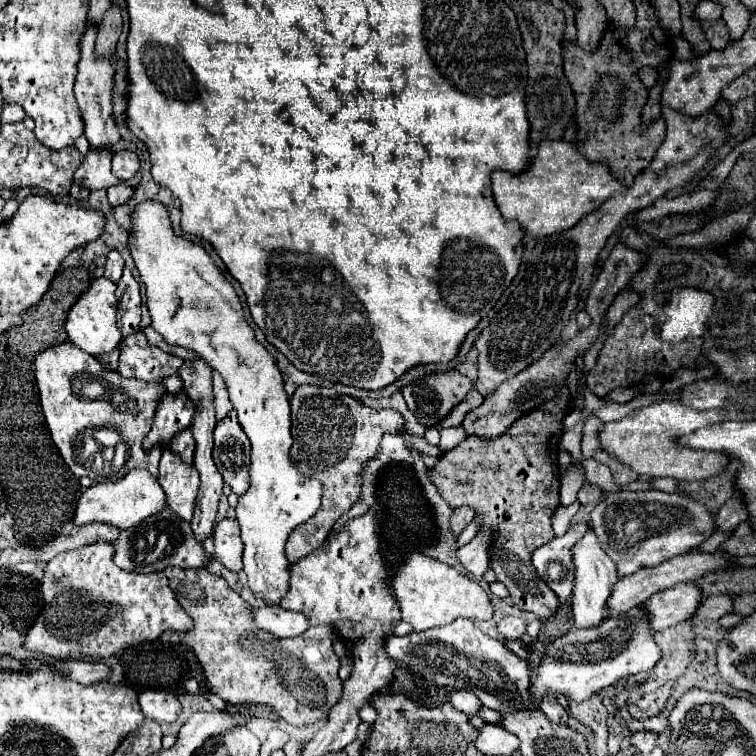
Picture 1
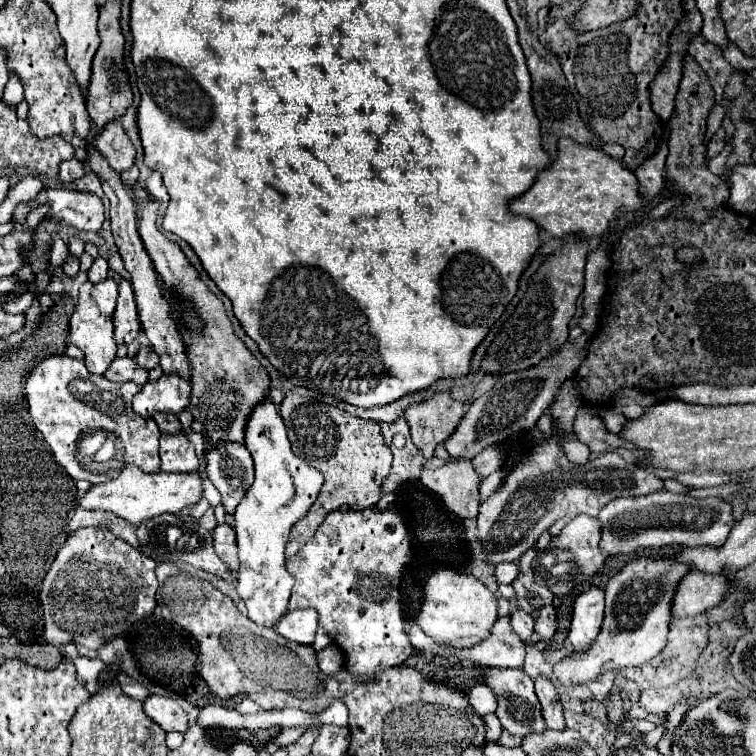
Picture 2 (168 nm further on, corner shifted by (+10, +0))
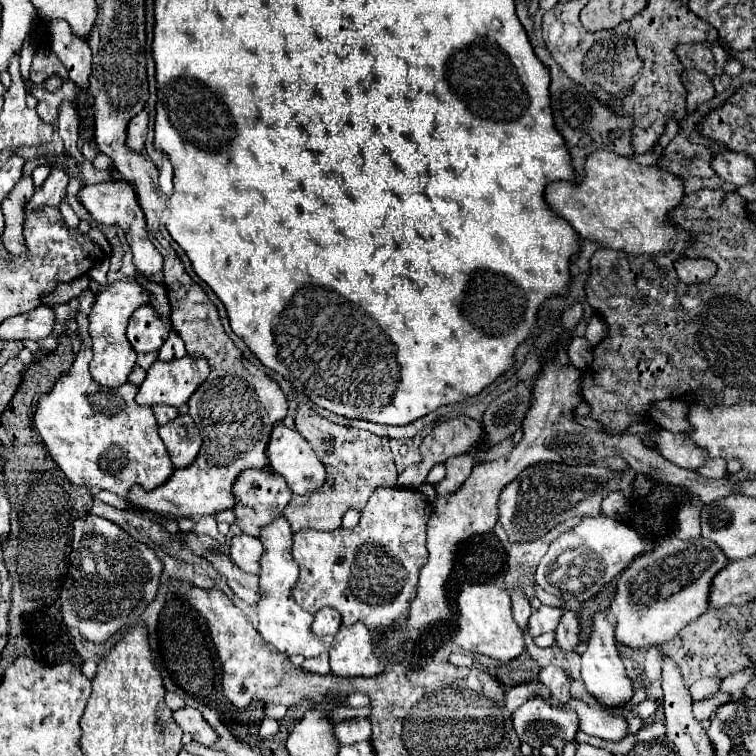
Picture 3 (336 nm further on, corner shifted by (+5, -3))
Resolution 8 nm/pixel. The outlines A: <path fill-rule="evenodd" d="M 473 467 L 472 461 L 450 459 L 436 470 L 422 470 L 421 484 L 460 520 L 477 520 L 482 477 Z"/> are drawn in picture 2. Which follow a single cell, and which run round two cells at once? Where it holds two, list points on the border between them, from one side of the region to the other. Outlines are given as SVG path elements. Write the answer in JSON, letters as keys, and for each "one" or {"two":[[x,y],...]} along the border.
{"A":"one"}

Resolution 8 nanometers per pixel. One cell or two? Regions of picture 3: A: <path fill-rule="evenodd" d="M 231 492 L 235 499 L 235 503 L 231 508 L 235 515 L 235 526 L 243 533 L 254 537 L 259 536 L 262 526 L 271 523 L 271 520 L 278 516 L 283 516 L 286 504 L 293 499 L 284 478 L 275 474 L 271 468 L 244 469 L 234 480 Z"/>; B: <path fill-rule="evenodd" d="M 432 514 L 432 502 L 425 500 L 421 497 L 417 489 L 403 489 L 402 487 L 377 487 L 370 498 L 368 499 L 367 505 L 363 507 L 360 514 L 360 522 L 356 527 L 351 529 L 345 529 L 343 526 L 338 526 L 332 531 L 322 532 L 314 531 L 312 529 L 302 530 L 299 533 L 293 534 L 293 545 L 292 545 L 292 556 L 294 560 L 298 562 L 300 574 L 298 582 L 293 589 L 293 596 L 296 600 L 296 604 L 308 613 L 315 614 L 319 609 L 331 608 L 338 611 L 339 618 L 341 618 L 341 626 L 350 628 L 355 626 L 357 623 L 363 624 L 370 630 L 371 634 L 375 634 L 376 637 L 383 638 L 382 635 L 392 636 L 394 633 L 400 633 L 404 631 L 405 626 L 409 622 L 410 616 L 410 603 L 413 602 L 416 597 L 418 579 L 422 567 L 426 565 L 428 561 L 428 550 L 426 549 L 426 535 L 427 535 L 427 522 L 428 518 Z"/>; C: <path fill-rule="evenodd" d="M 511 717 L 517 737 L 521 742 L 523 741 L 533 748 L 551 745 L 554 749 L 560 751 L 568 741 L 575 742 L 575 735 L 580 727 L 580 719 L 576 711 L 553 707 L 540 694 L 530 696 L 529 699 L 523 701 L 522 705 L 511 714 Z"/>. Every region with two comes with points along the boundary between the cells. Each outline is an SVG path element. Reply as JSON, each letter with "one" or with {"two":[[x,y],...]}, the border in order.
{"A":"one","B":"one","C":"one"}

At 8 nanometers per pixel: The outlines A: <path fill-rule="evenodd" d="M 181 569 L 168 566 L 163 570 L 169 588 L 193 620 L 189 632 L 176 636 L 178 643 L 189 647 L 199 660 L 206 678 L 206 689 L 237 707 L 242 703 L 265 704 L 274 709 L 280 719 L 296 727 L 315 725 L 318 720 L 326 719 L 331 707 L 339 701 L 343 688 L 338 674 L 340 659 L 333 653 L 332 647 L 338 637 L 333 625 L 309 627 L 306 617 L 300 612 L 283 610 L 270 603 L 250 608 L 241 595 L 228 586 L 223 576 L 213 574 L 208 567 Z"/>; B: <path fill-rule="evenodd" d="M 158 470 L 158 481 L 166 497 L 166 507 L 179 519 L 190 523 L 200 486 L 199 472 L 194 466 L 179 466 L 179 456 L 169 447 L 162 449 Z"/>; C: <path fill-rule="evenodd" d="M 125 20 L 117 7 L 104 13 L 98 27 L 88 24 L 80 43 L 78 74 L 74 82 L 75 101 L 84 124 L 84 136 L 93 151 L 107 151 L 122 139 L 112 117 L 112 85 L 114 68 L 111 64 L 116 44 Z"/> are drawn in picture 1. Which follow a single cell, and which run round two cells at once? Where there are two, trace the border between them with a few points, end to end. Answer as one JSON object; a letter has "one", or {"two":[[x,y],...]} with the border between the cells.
{"A":{"two":[[250,608],[249,612],[253,625],[277,638],[292,637],[301,634],[310,627]]},"B":"one","C":{"two":[[97,27],[93,51],[99,55],[110,54],[112,56]]}}

